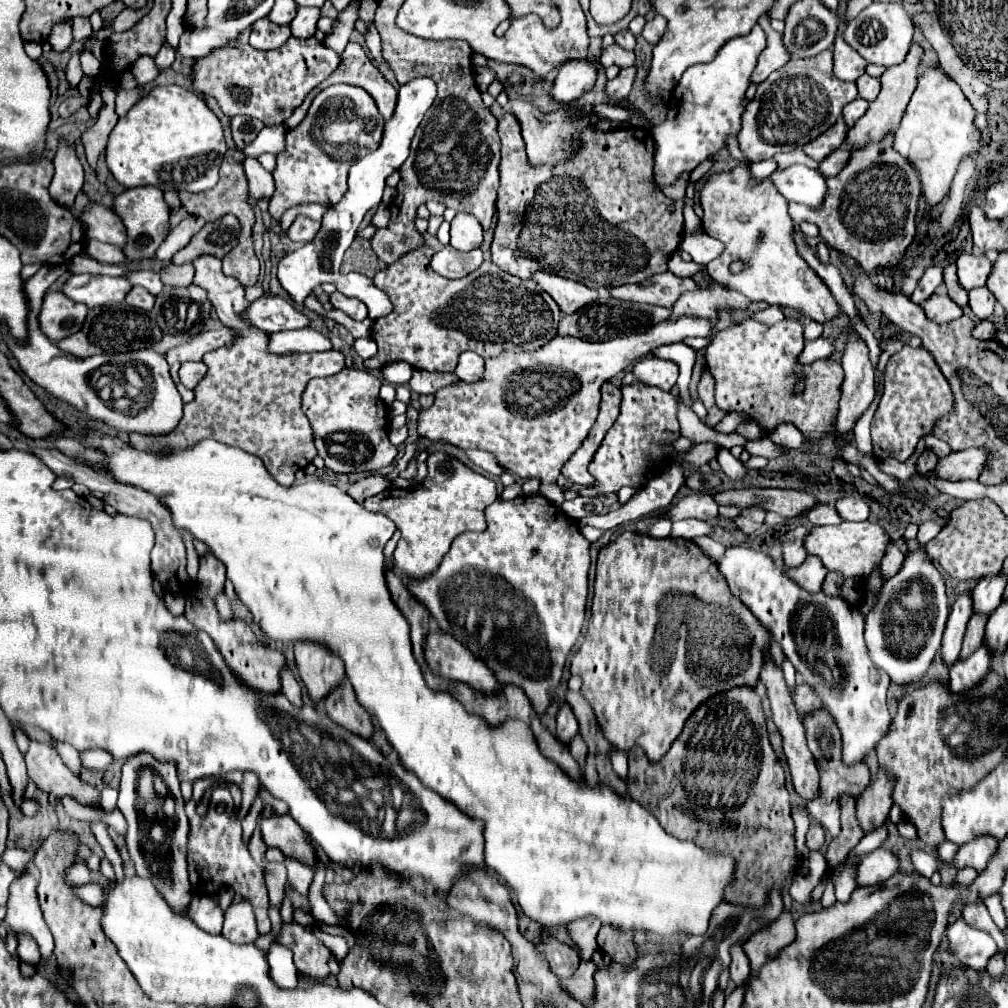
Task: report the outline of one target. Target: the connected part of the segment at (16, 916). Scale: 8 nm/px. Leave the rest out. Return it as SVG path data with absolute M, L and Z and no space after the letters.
M24 872L16 880L12 880L4 920L16 934L32 936L44 960L52 958L54 938L42 918L42 910L36 896L36 878L30 872Z

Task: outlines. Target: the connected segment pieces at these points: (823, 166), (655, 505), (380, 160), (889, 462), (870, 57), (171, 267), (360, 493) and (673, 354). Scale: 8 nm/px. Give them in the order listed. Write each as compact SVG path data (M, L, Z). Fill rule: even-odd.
M842 146L842 148L838 148L836 152L832 152L828 158L824 158L820 162L820 172L824 172L826 178L836 176L848 164L848 160L850 160L850 152L848 152L848 148Z
M670 464L656 478L652 478L640 492L636 492L628 504L620 510L612 510L608 514L581 518L580 525L610 530L622 522L648 516L660 510L666 510L674 500L676 492L684 484L684 470L680 464Z
M430 76L414 78L414 80L410 80L410 82L406 82L406 84L402 84L398 88L398 104L396 104L392 120L388 120L386 126L384 126L384 138L380 142L380 148L376 152L356 160L356 164L352 164L350 176L348 176L348 192L346 192L344 200L340 200L340 204L328 208L328 212L322 218L322 226L320 226L318 234L314 236L314 240L280 260L278 280L280 280L282 288L290 294L290 298L296 304L304 304L304 300L314 290L314 286L324 284L324 282L332 282L338 292L342 292L342 294L346 294L350 298L362 300L368 306L368 312L370 312L368 318L370 320L382 318L382 316L392 312L392 302L388 300L388 296L380 288L376 288L372 284L371 279L357 272L343 275L340 273L340 264L342 264L342 256L344 256L346 248L352 244L352 240L354 240L354 236L358 232L358 226L360 226L364 214L372 206L380 204L382 190L384 190L384 180L392 172L396 172L402 166L402 162L408 158L410 140L412 140L418 124L422 122L426 110L436 100L436 92L438 92L436 82Z
M920 438L918 446L916 446L916 452L906 460L906 462L898 462L894 458L886 458L884 462L880 462L880 470L890 474L890 476L896 476L896 478L914 478L918 472L916 472L916 462L920 458L920 454L926 450L926 444L924 438Z
M874 2L866 10L862 10L854 20L848 22L844 30L844 40L870 64L880 64L888 68L888 66L900 64L906 58L908 48L912 44L912 34L914 34L912 20L900 4Z
M166 264L160 270L160 278L164 286L188 286L192 284L192 276L194 276L194 268L190 264Z
M370 474L362 480L358 480L356 484L352 484L352 498L358 502L358 504L364 504L366 498L370 496L376 496L378 492L386 490L390 486L390 482L384 478L384 474Z
M684 342L678 344L666 344L654 350L654 354L658 358L666 358L678 364L680 368L680 378L678 378L678 390L686 407L691 408L692 398L689 393L688 384L690 384L690 376L692 376L692 368L696 364L696 350Z

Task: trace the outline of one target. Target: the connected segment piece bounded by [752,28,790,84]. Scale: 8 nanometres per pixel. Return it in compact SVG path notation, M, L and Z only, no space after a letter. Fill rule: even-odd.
M768 28L766 36L768 36L768 44L766 44L764 52L760 54L756 72L752 74L752 82L756 82L756 84L766 80L770 72L782 68L790 60L790 54L788 54L788 50L784 48L784 42L782 42L782 34Z

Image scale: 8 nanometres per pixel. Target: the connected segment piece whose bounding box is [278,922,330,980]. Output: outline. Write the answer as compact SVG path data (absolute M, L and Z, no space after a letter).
M296 922L284 924L278 942L290 946L290 950L294 952L294 964L302 974L316 980L324 980L330 974L328 970L330 950L318 938L314 938L308 928Z

